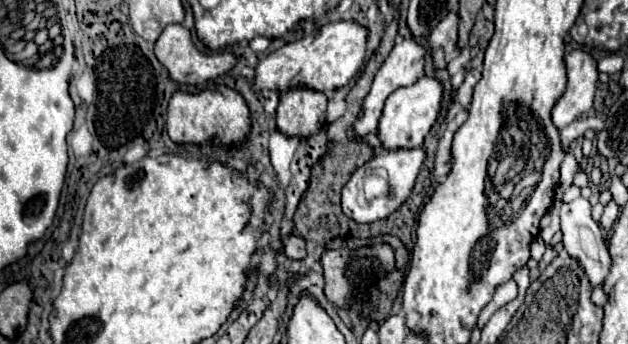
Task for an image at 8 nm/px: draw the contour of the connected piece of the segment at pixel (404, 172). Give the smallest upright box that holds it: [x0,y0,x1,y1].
[341,147,427,223]

